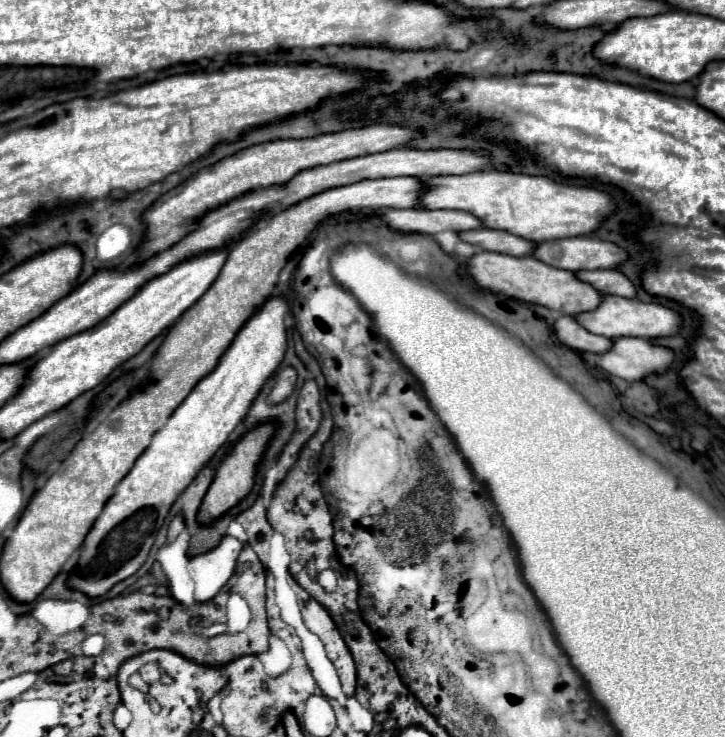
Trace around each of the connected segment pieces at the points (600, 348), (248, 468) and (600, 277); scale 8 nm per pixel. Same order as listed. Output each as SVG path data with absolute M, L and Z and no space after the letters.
M561 315L555 321L555 331L559 341L575 351L591 351L603 355L613 349L613 339L605 339L601 335L593 335L591 331L585 331L585 327L581 327L571 315Z
M259 425L251 431L247 431L233 447L231 451L225 455L225 459L221 461L221 465L217 467L217 473L215 473L215 481L211 483L207 495L205 495L205 501L201 505L201 511L199 511L199 521L201 523L209 523L213 519L217 519L219 515L223 515L229 507L237 505L247 493L249 489L253 487L253 473L255 473L255 465L259 463L259 457L261 457L261 451L263 451L263 445L267 443L267 439L273 435L273 425Z
M579 271L577 277L597 287L603 295L625 295L627 299L637 297L635 285L621 271Z

